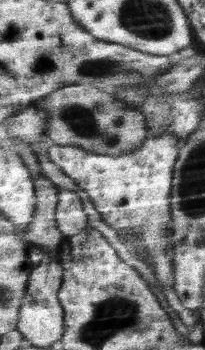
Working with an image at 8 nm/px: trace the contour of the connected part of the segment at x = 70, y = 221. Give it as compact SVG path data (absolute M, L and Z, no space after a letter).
M60 189L60 207L58 207L58 228L66 236L73 237L80 235L88 229L88 213L78 199L78 194L70 190Z

